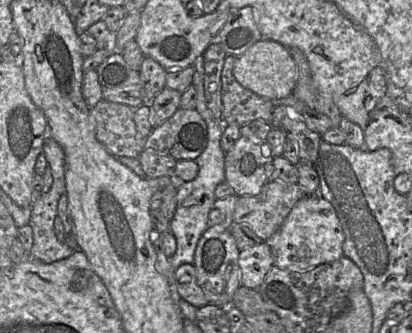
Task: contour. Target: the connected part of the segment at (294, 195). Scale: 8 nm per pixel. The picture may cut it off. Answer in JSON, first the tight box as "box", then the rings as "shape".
{"box":[233,181,306,242],"shape":[[[268,181],[255,196],[240,196],[233,223],[243,223],[264,242],[278,231],[293,206],[306,194],[298,184]]]}

